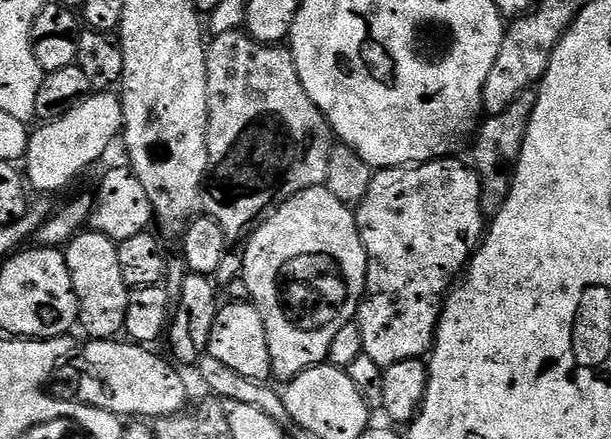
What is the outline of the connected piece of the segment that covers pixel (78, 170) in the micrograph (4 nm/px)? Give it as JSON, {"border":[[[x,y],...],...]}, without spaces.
{"border":[[[93,92],[88,98],[83,99],[74,110],[69,110],[61,118],[53,122],[46,122],[40,128],[34,129],[29,135],[29,147],[23,159],[23,174],[28,185],[33,186],[37,192],[49,192],[45,190],[61,190],[69,186],[88,166],[93,166],[109,150],[113,141],[118,141],[125,125],[125,110],[121,107],[121,99],[113,92]]]}

